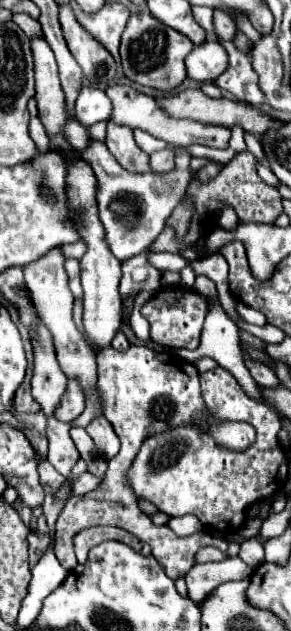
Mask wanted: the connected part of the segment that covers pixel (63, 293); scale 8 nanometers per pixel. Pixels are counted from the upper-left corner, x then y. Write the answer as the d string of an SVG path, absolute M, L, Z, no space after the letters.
M56 247L48 251L44 257L40 257L38 261L32 261L24 267L24 281L32 293L32 299L34 299L34 305L40 317L44 319L44 323L48 323L48 329L52 331L54 345L56 345L56 357L58 357L62 371L66 373L66 377L78 377L82 383L84 397L86 397L86 409L76 421L72 421L72 427L74 425L86 427L96 415L100 415L100 397L96 391L96 355L72 321L72 293L68 289L68 275L64 271L64 261L66 259L62 257L60 249Z

